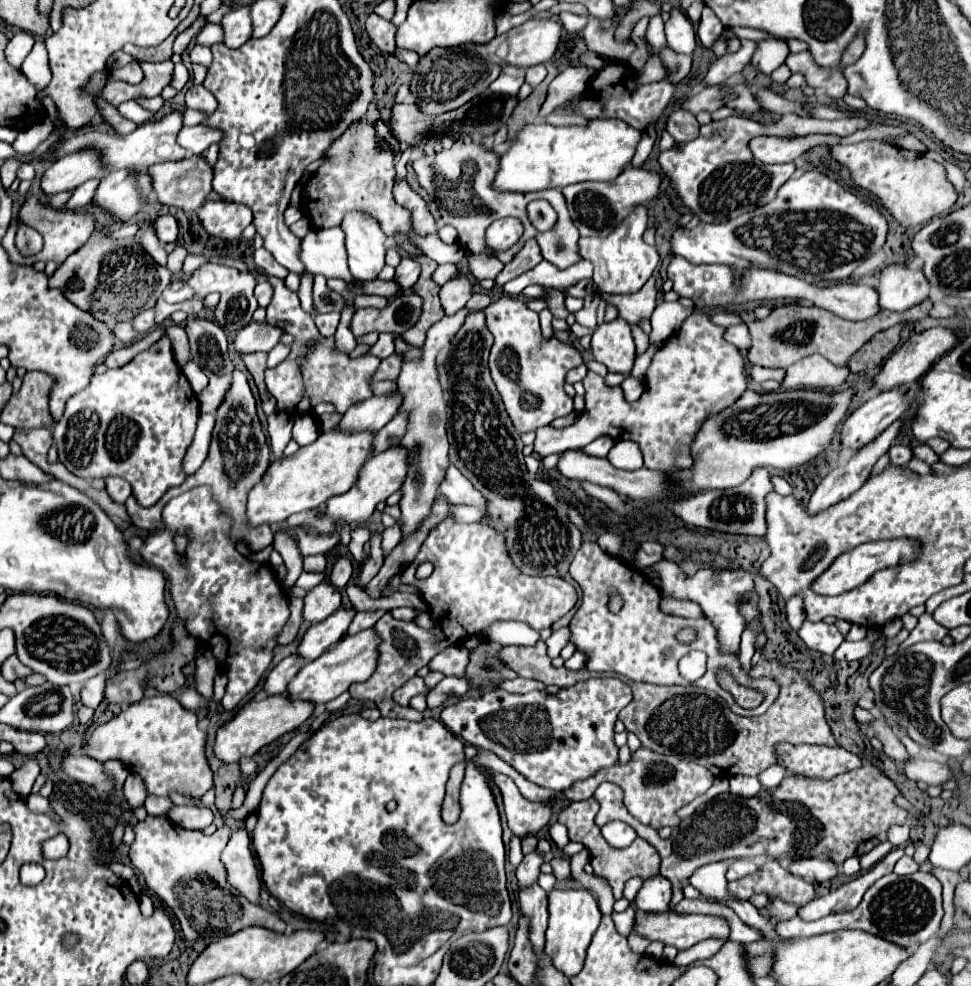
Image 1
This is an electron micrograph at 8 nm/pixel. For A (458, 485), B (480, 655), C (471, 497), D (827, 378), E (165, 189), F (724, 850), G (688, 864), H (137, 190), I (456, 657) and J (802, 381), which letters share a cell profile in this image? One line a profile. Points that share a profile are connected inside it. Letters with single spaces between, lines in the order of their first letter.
A C
B
D J
E
F G
H
I

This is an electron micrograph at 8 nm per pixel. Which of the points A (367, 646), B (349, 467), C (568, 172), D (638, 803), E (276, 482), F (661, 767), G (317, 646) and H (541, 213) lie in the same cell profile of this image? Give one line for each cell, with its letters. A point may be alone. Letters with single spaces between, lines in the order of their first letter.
A
B E
C
D F
G
H

